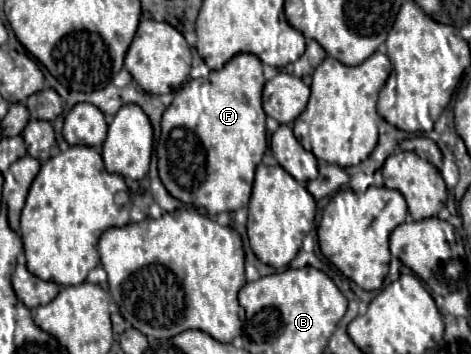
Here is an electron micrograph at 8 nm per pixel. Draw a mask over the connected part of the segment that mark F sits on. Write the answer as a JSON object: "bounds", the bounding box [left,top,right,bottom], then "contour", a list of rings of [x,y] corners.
{"bounds":[158,54,266,212],"contour":[[[236,54],[210,76],[188,80],[174,96],[162,116],[162,134],[158,140],[158,170],[162,184],[184,204],[202,206],[208,212],[238,210],[248,204],[254,170],[266,150],[266,114],[262,110],[262,62],[254,54]]]}

